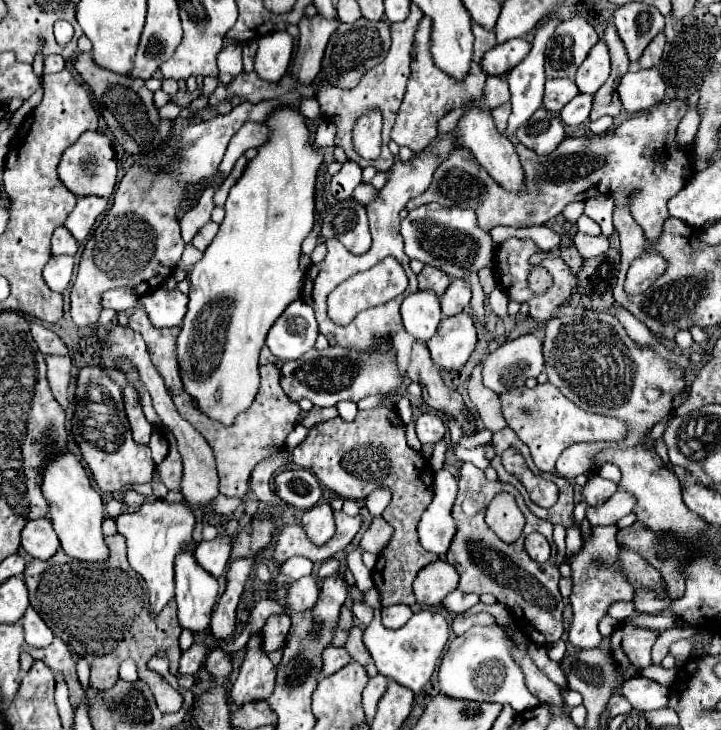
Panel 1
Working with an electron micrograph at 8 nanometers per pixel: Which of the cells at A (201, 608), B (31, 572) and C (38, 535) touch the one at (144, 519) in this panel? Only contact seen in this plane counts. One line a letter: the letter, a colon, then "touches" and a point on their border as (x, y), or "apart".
A: touches (174, 570)
B: touches (141, 578)
C: apart

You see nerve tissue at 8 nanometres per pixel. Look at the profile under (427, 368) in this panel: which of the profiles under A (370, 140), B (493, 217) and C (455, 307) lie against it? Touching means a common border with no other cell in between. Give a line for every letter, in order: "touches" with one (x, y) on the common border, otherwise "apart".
A: apart
B: apart
C: apart

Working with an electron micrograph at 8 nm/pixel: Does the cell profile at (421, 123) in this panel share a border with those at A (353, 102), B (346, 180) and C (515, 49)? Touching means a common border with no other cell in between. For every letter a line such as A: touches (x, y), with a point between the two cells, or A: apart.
A: touches (408, 79)
B: apart
C: touches (481, 60)

